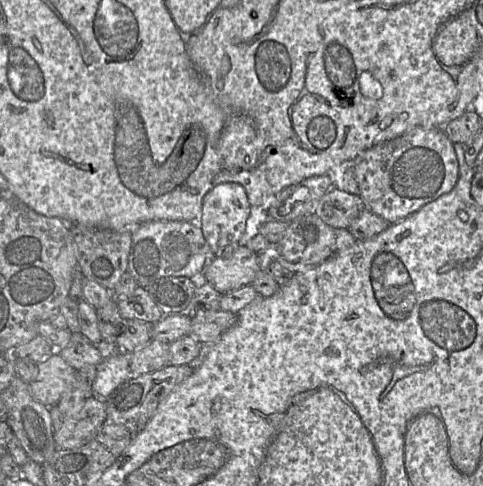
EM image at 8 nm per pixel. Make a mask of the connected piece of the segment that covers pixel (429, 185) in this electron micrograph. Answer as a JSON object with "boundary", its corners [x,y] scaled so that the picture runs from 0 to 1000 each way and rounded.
{"boundary":[[[861,261],[752,311],[725,335],[756,426],[816,461],[932,395],[952,348],[938,292],[911,261]]]}

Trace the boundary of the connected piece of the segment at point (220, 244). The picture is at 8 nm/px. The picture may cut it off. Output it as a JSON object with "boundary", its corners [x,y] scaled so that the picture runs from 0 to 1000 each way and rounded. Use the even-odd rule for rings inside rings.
{"boundary":[[[493,377],[453,379],[424,401],[418,418],[416,471],[435,508],[437,523],[458,527],[458,519],[468,506],[493,500],[507,479],[516,442],[518,420],[509,393]]]}

